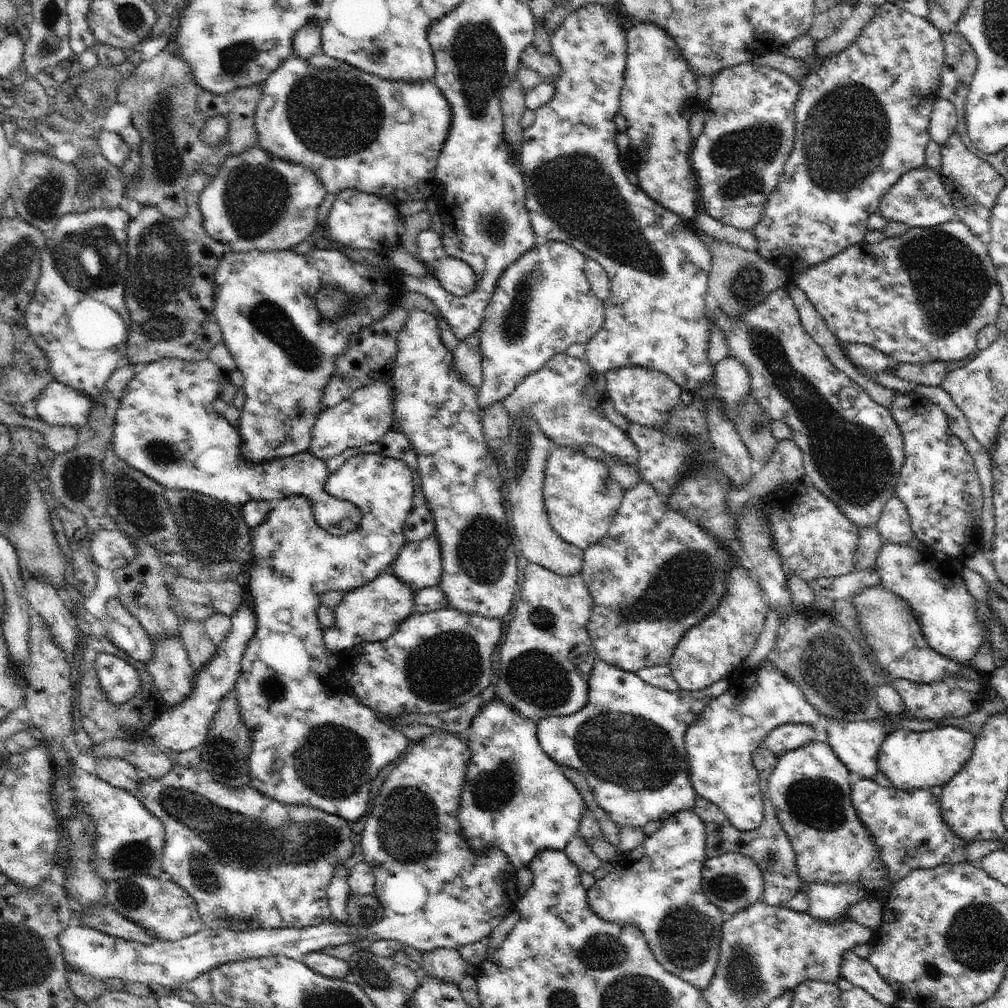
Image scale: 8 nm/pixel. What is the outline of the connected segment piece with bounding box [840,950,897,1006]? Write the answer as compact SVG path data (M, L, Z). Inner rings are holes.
M852 950L842 956L842 966L840 966L842 978L854 984L854 986L863 988L874 998L885 1005L894 1005L897 998L892 988L880 978L876 968L868 962L868 959L858 957Z

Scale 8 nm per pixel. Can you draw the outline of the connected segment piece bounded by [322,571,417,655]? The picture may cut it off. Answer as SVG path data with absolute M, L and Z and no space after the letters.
M391 571L381 573L372 582L344 594L342 602L333 610L336 624L324 630L322 642L328 651L337 655L362 642L386 640L414 612L416 592Z

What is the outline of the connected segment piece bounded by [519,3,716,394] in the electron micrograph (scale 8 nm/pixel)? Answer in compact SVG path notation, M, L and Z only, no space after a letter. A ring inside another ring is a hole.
M618 3L614 4L614 8L606 8L602 4L590 4L584 8L578 8L576 12L572 12L560 24L560 28L556 28L556 32L550 38L550 46L553 57L560 64L560 74L556 79L550 82L554 85L554 95L550 98L550 102L544 104L535 110L536 119L532 126L523 130L520 144L519 156L524 176L524 184L526 185L526 208L530 212L532 228L538 234L541 240L560 240L574 246L578 252L586 257L596 260L602 268L607 272L608 278L611 280L610 298L604 303L604 326L600 328L594 338L584 346L585 352L583 358L597 374L606 374L610 370L626 367L644 367L652 370L664 372L668 374L676 384L682 388L685 394L688 392L696 392L700 386L708 386L714 380L714 372L716 365L710 362L708 358L708 342L710 342L709 317L707 316L708 301L708 280L712 266L712 254L710 248L706 246L706 242L702 242L702 238L696 234L694 224L682 220L682 217L674 215L673 212L664 209L656 200L652 200L640 186L630 183L626 176L626 169L620 163L622 162L622 153L618 144L616 144L616 134L618 134L618 126L614 124L614 116L620 113L620 95L626 72L626 63L628 58L628 18L620 14Z

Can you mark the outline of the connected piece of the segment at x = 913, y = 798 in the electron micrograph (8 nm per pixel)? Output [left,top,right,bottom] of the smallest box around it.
[851,779,971,889]

